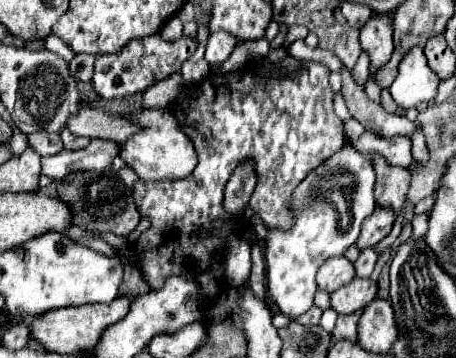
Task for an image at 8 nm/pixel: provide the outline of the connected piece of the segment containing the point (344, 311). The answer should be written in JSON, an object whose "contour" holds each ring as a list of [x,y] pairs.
{"contour":[[[355,277],[349,285],[343,285],[335,293],[331,293],[331,307],[341,315],[349,315],[357,309],[367,307],[375,297],[377,283],[373,283],[371,279]]]}

